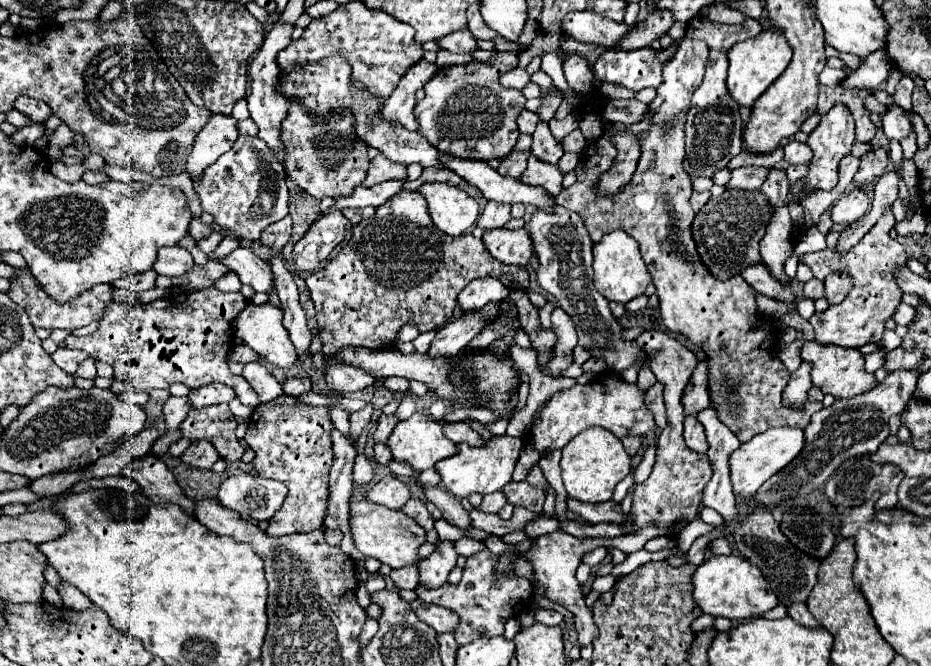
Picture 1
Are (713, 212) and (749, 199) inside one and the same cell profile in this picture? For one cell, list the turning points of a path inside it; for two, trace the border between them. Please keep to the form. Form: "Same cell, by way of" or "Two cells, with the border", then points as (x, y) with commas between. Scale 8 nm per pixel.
Same cell, by way of (731, 211)

